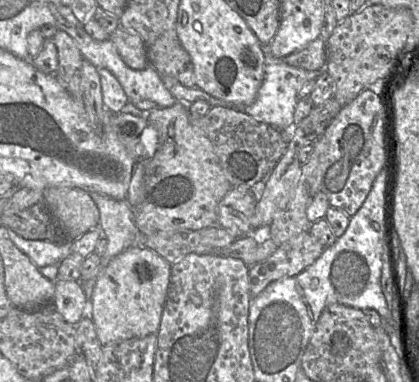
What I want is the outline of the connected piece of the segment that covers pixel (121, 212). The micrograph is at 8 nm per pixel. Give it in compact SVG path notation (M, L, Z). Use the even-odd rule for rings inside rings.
M91 193L99 209L98 228L108 244L102 258L101 270L111 259L132 246L142 245L142 234L134 220L134 209L123 200L116 200L100 193Z

